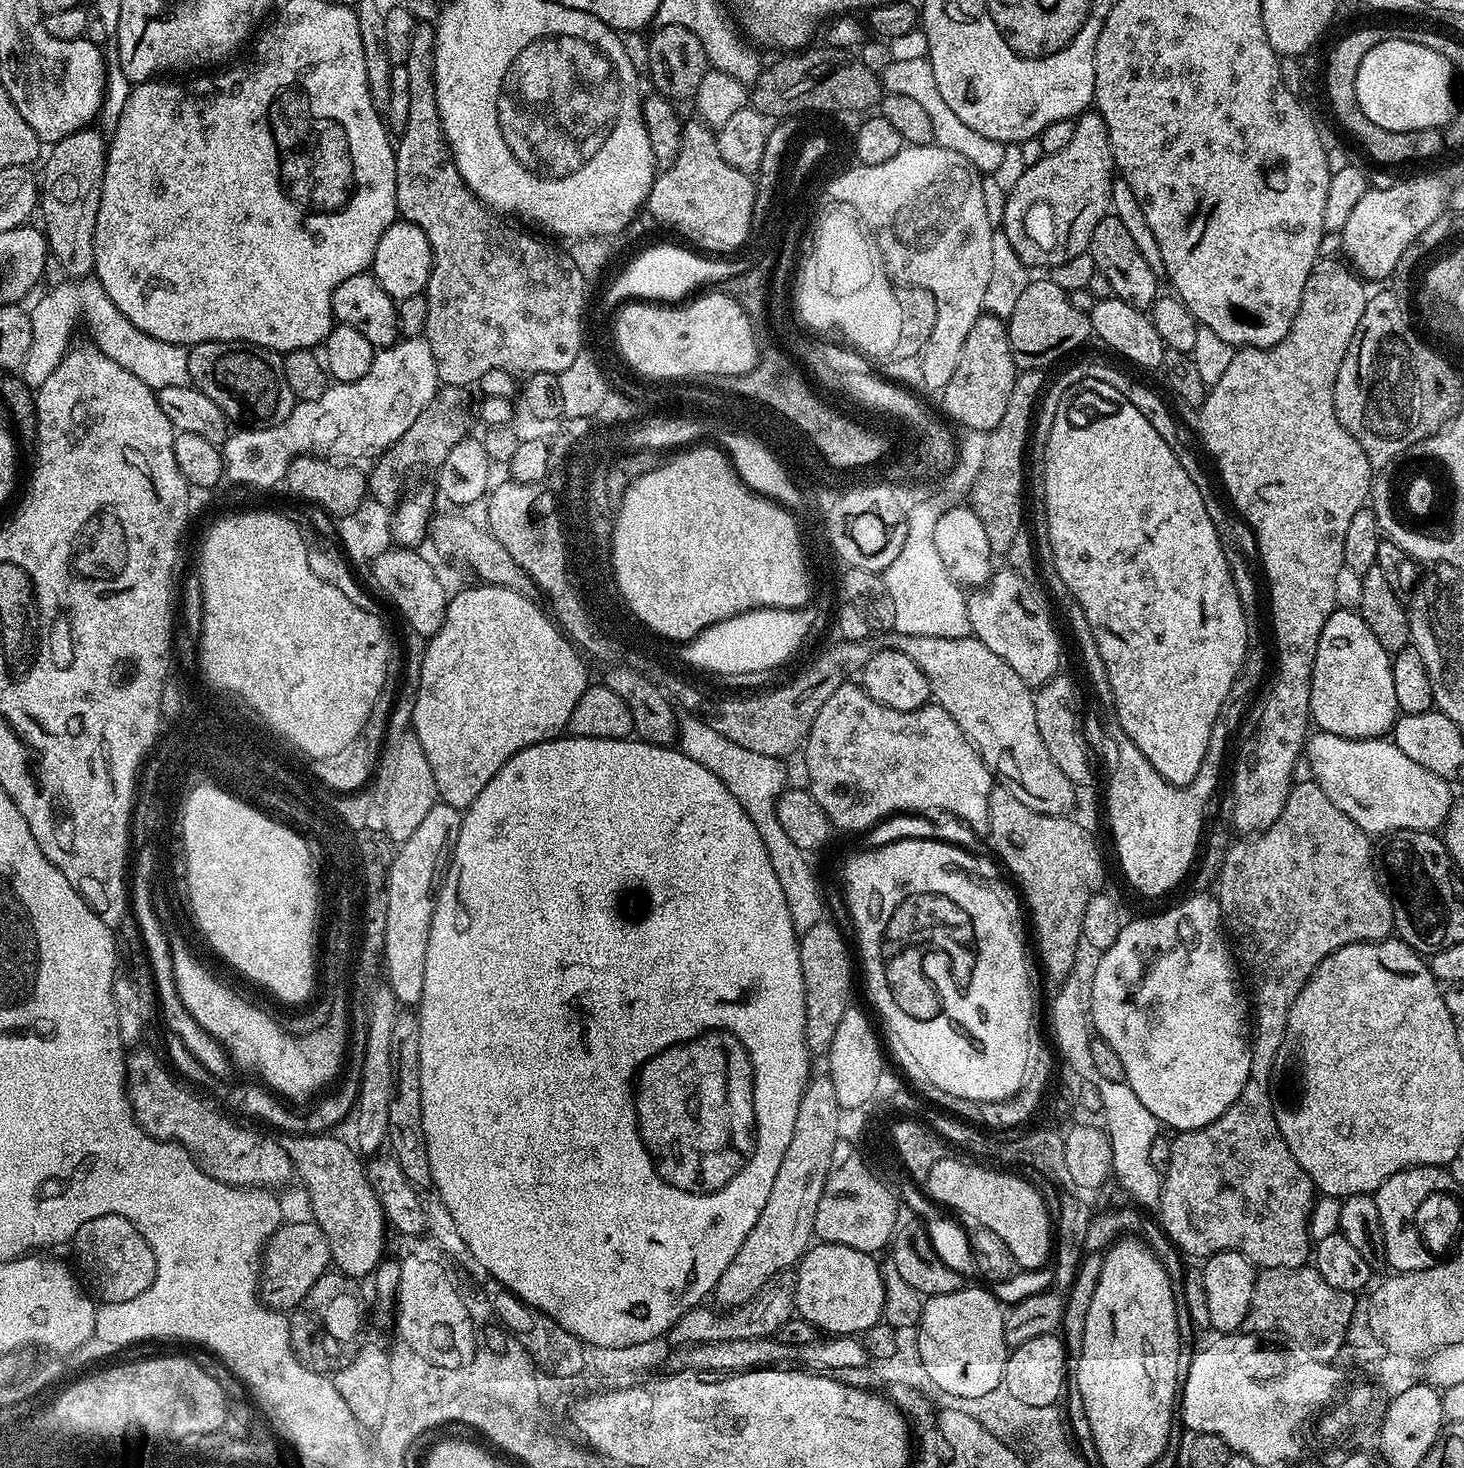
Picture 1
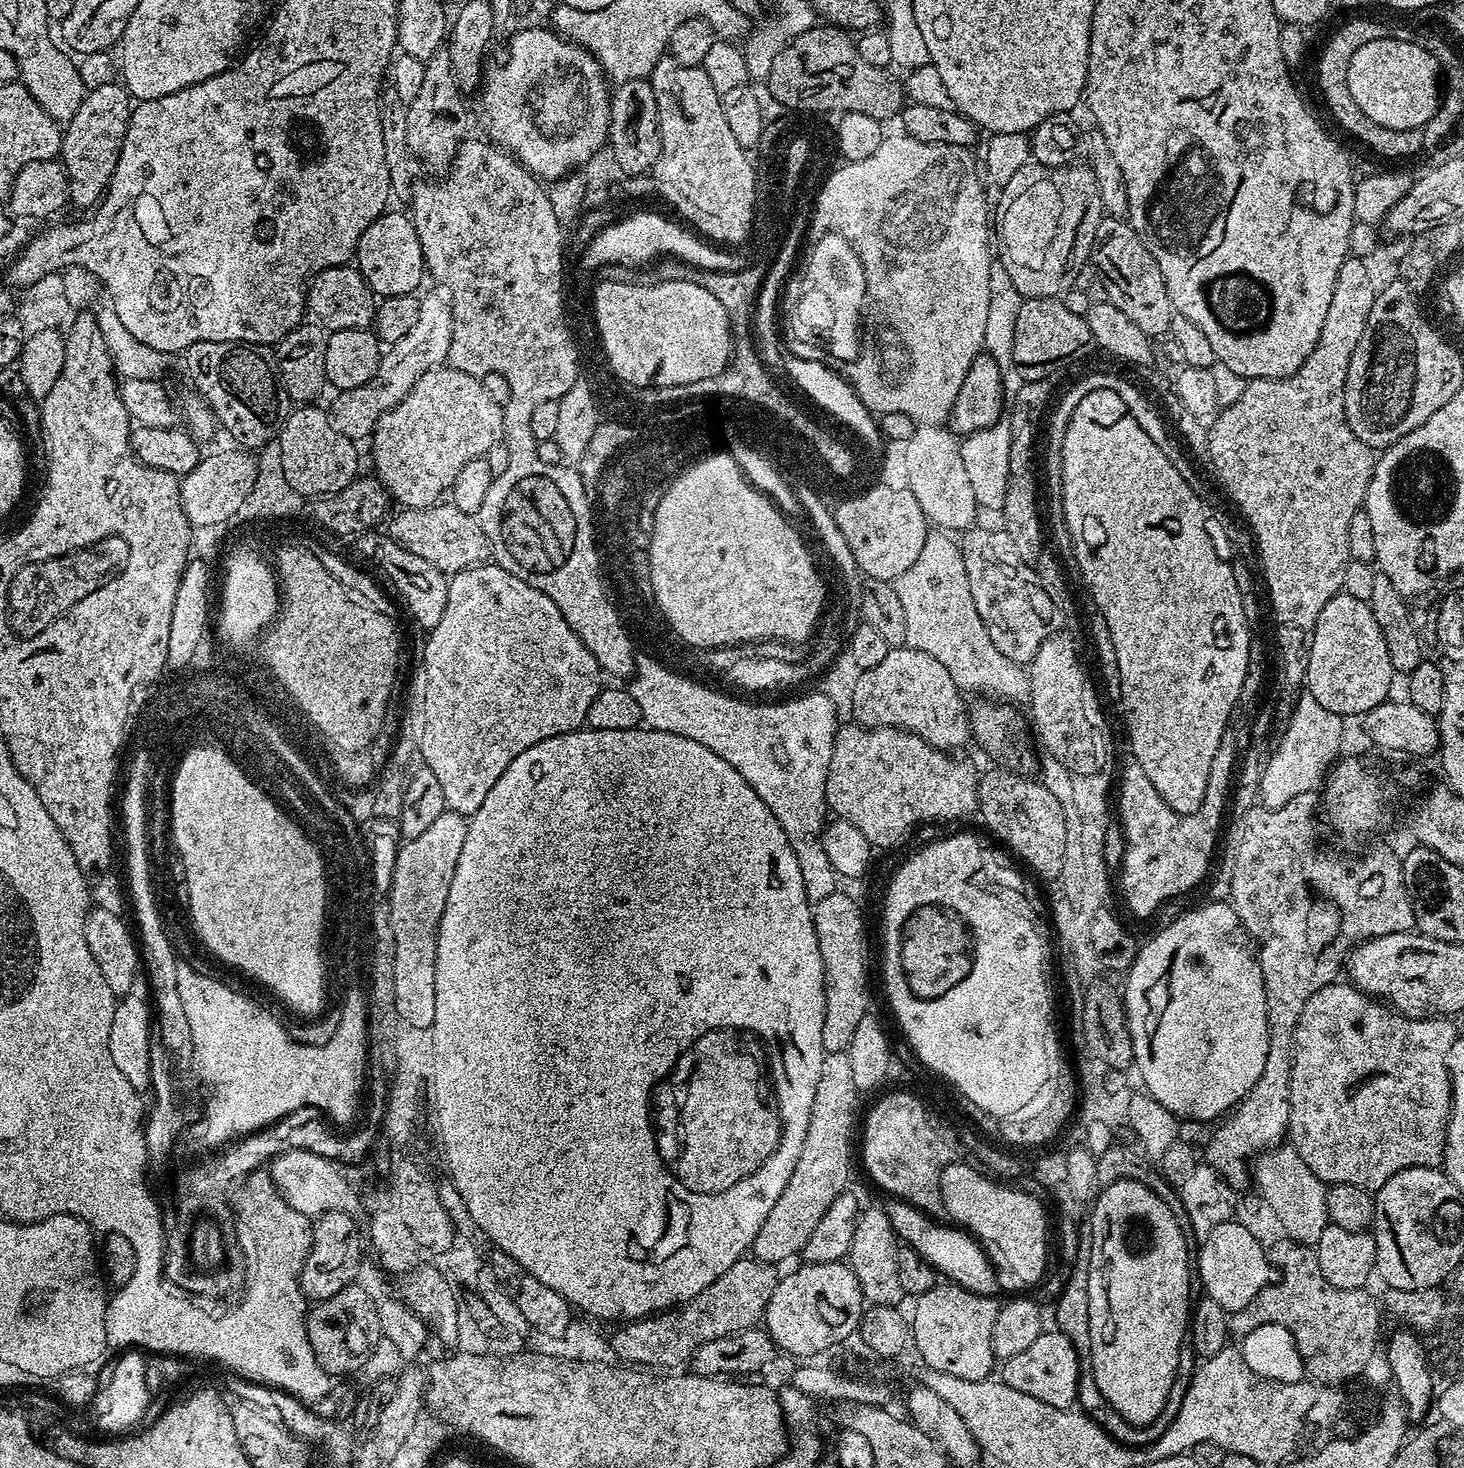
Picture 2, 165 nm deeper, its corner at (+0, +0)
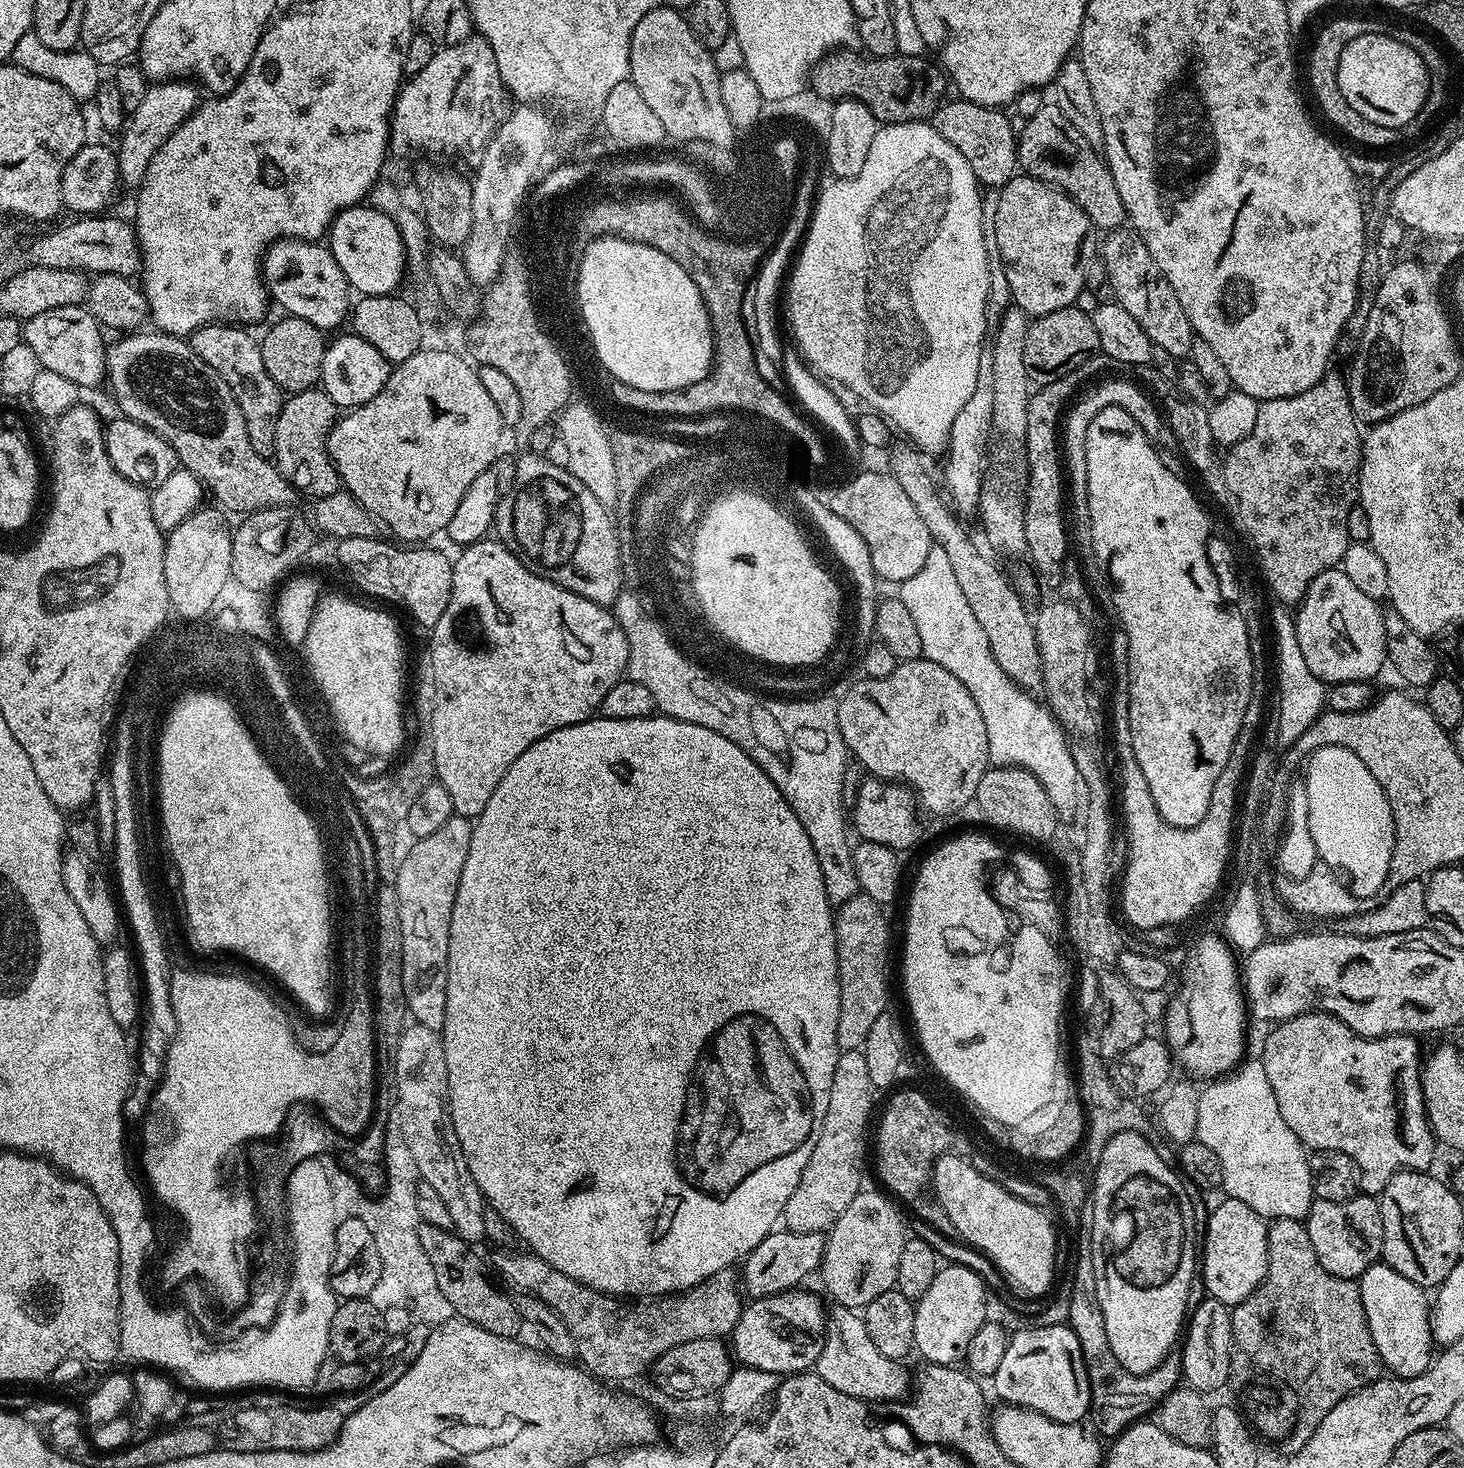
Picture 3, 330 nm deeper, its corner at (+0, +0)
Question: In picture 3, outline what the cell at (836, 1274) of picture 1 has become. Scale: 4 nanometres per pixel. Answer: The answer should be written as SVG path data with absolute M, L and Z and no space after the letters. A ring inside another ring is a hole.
M793 1290L779 1292L773 1296L753 1299L738 1318L734 1330L730 1333L730 1351L743 1367L754 1370L766 1370L783 1377L793 1372L806 1372L815 1365L822 1354L824 1337L821 1335L826 1327L826 1304L823 1304L812 1292Z

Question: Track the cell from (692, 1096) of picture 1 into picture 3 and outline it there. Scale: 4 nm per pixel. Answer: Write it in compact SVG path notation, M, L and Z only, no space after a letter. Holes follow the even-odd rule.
M749 1008L744 1012L732 1012L724 1024L716 1024L708 1036L704 1036L704 1044L700 1044L700 1052L696 1052L696 1060L692 1060L692 1068L688 1068L688 1084L684 1084L684 1104L680 1104L680 1120L676 1120L676 1132L672 1132L672 1168L676 1168L676 1180L684 1184L684 1188L692 1188L696 1196L704 1196L704 1200L716 1200L716 1204L724 1204L736 1188L744 1188L748 1184L750 1174L758 1170L758 1166L766 1166L766 1162L774 1162L774 1158L782 1158L782 1154L790 1154L802 1142L806 1142L808 1136L813 1135L812 1107L808 1101L808 1087L802 1070L794 1062L794 1058L788 1053L786 1042L774 1030L774 1026L766 1018L752 1016Z

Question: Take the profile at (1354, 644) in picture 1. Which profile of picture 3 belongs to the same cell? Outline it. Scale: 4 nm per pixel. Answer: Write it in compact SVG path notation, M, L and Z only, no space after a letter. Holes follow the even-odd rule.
M1339 567L1326 570L1310 582L1306 590L1304 599L1300 601L1294 612L1298 643L1302 648L1303 657L1310 666L1310 670L1324 682L1331 686L1342 682L1369 682L1375 681L1374 678L1383 668L1386 668L1386 634L1384 633L1384 612L1381 605L1375 600L1366 598L1362 590L1346 578L1346 574L1341 572Z

